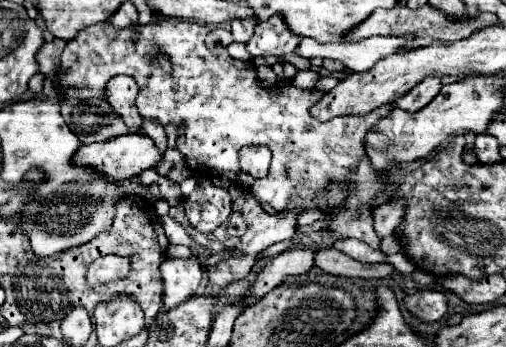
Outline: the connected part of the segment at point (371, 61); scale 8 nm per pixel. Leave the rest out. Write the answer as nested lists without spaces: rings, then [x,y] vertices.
[[[371,36],[359,42],[333,42],[333,44],[321,44],[313,38],[303,38],[301,46],[295,50],[295,54],[303,58],[335,58],[341,60],[349,70],[353,72],[365,72],[373,68],[381,58],[395,54],[401,44],[411,42],[413,36],[401,36],[401,38],[387,38],[387,36]]]

